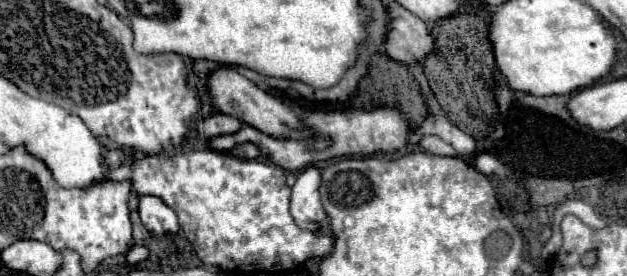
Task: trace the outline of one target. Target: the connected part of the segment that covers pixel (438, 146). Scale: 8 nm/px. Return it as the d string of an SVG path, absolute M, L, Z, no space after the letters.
M435 135L424 136L419 145L426 152L435 155L448 157L454 157L457 155L457 152L451 145L445 143L441 138Z

